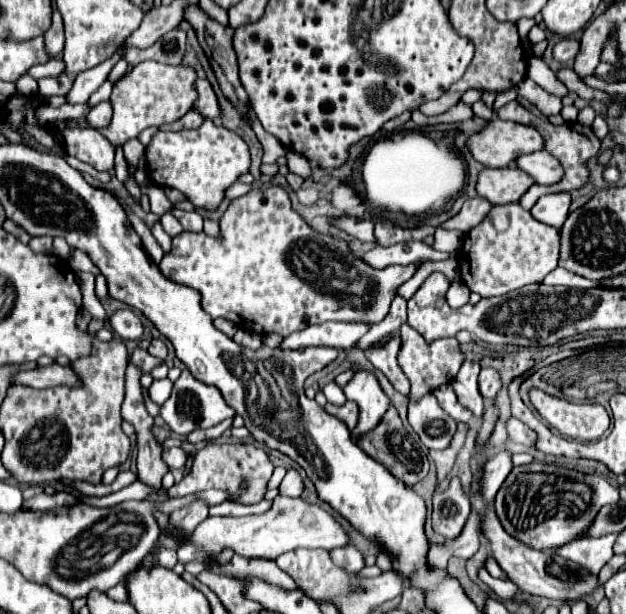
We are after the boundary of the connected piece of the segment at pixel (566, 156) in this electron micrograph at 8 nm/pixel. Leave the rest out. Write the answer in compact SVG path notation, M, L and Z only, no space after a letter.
M517 100L507 102L507 104L499 110L499 118L503 118L503 120L513 120L513 122L519 122L519 124L525 124L525 126L535 128L535 130L543 136L543 140L545 140L545 150L547 150L549 154L555 154L555 158L559 158L559 162L561 162L561 166L563 166L563 172L565 172L563 178L561 178L557 184L551 184L551 186L533 184L533 186L521 196L521 200L519 200L519 204L521 204L523 208L529 210L529 208L539 200L539 196L543 196L543 194L549 194L549 192L565 192L565 190L571 192L571 190L575 190L575 188L579 188L579 186L585 184L587 174L589 174L589 172L587 172L587 160L593 158L593 156L597 156L599 146L601 146L601 142L595 138L595 134L593 134L591 128L581 126L579 122L577 122L577 128L575 128L575 124L553 126L551 122L533 116L533 114L531 114L529 110L525 110Z

